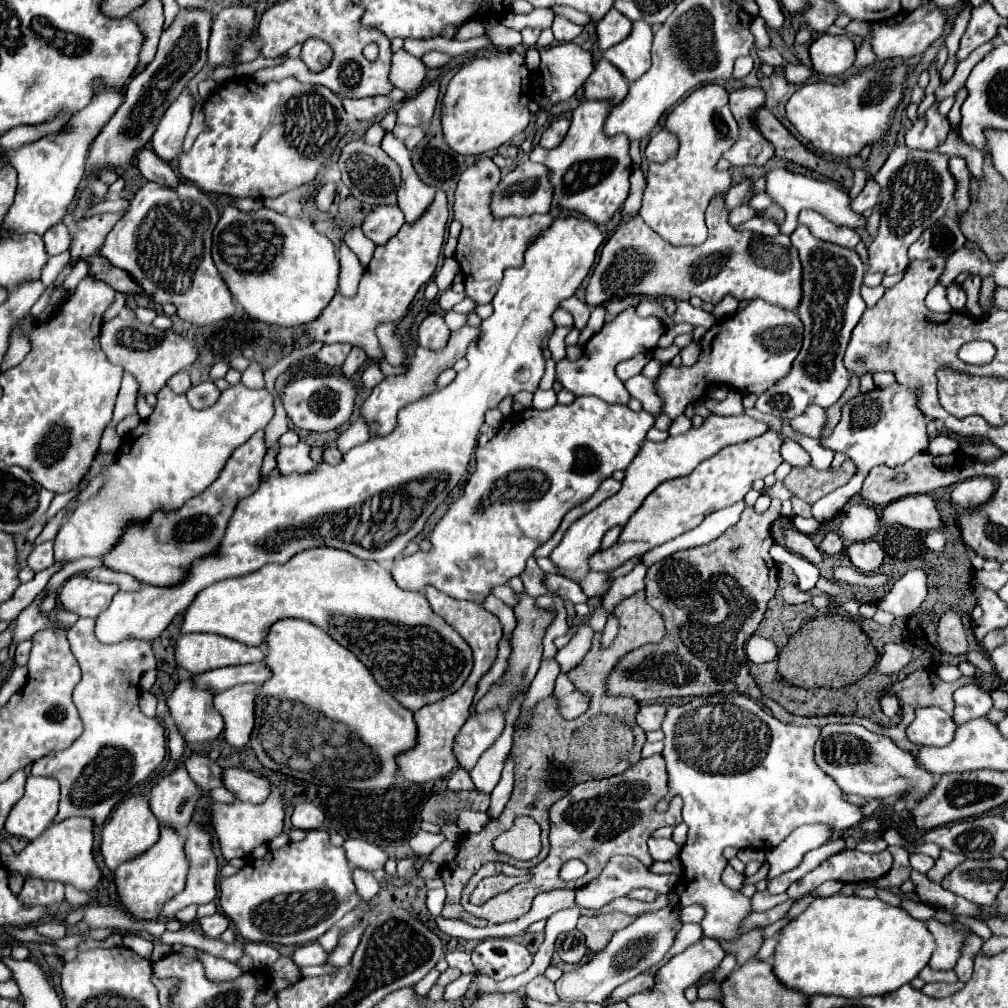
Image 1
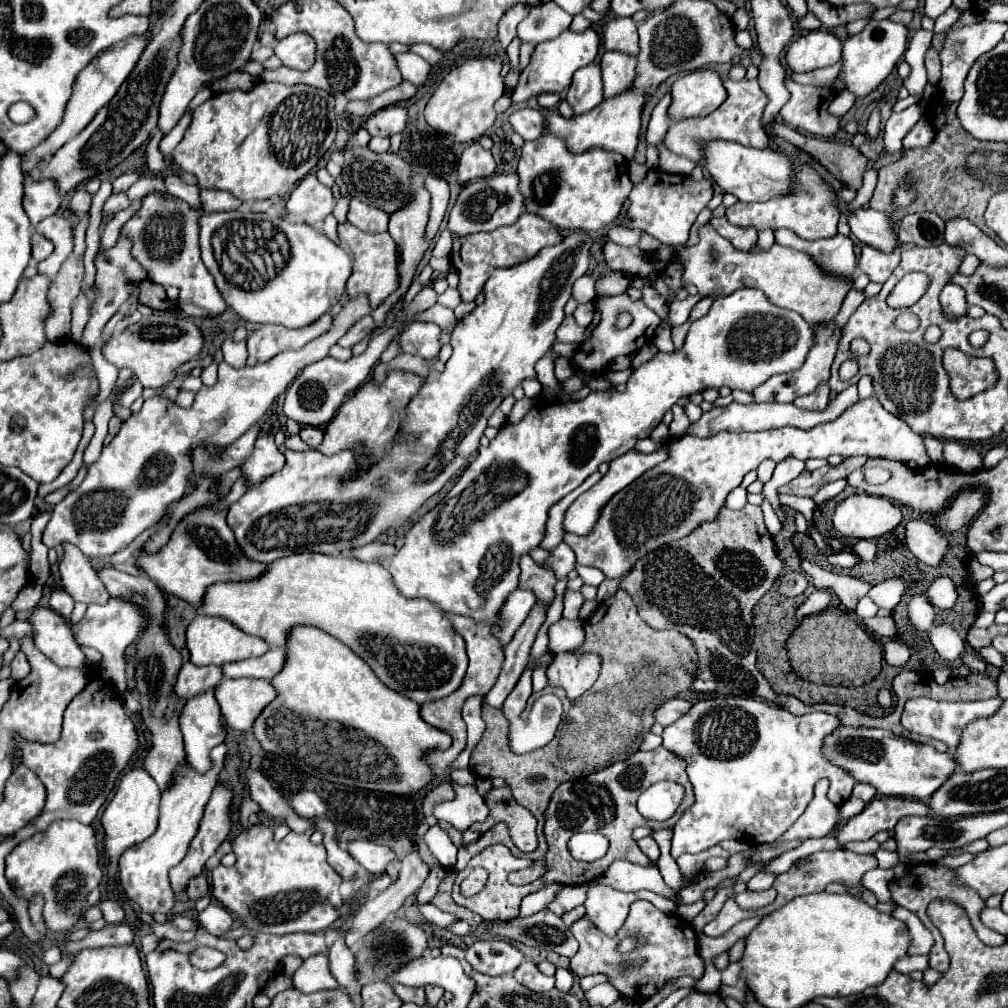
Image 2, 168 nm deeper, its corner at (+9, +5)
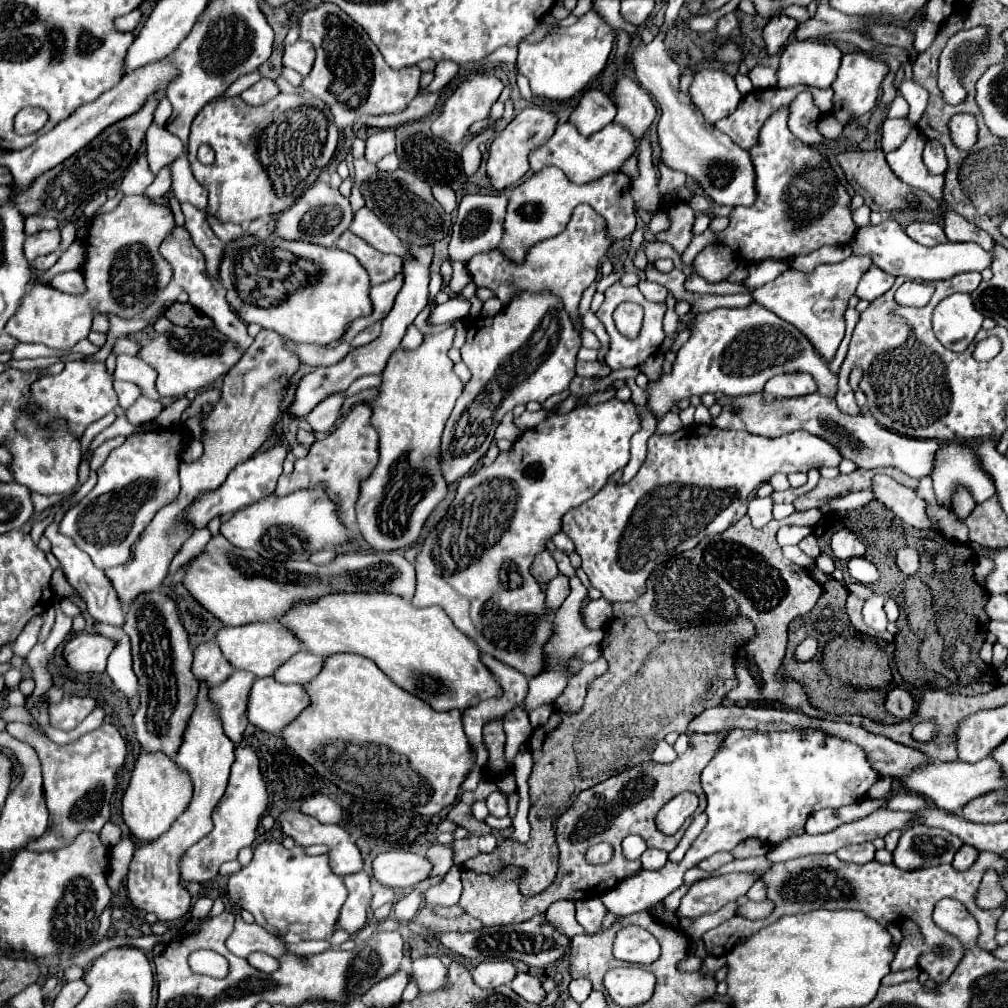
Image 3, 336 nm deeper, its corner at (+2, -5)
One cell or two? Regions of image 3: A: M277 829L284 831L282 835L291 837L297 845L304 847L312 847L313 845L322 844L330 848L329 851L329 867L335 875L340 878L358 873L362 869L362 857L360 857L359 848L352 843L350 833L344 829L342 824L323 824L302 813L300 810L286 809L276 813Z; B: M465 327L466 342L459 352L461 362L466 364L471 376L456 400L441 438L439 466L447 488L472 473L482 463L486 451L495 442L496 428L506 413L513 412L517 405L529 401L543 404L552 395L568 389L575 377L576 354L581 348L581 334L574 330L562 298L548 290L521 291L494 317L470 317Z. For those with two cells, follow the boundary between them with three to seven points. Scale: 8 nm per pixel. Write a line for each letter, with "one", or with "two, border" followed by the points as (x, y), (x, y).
A: one
B: one

